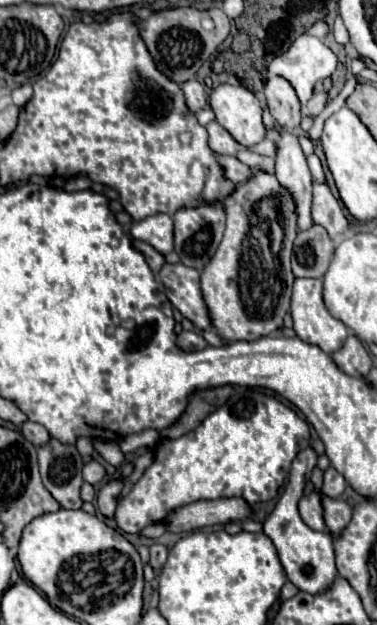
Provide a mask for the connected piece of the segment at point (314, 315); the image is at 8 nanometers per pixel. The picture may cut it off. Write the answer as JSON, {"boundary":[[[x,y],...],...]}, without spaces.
{"boundary":[[[296,279],[294,281],[294,293],[292,293],[292,305],[290,315],[294,319],[294,331],[296,335],[310,345],[318,345],[324,353],[332,355],[340,345],[344,345],[348,337],[348,329],[342,321],[334,319],[322,299],[322,279]]]}

